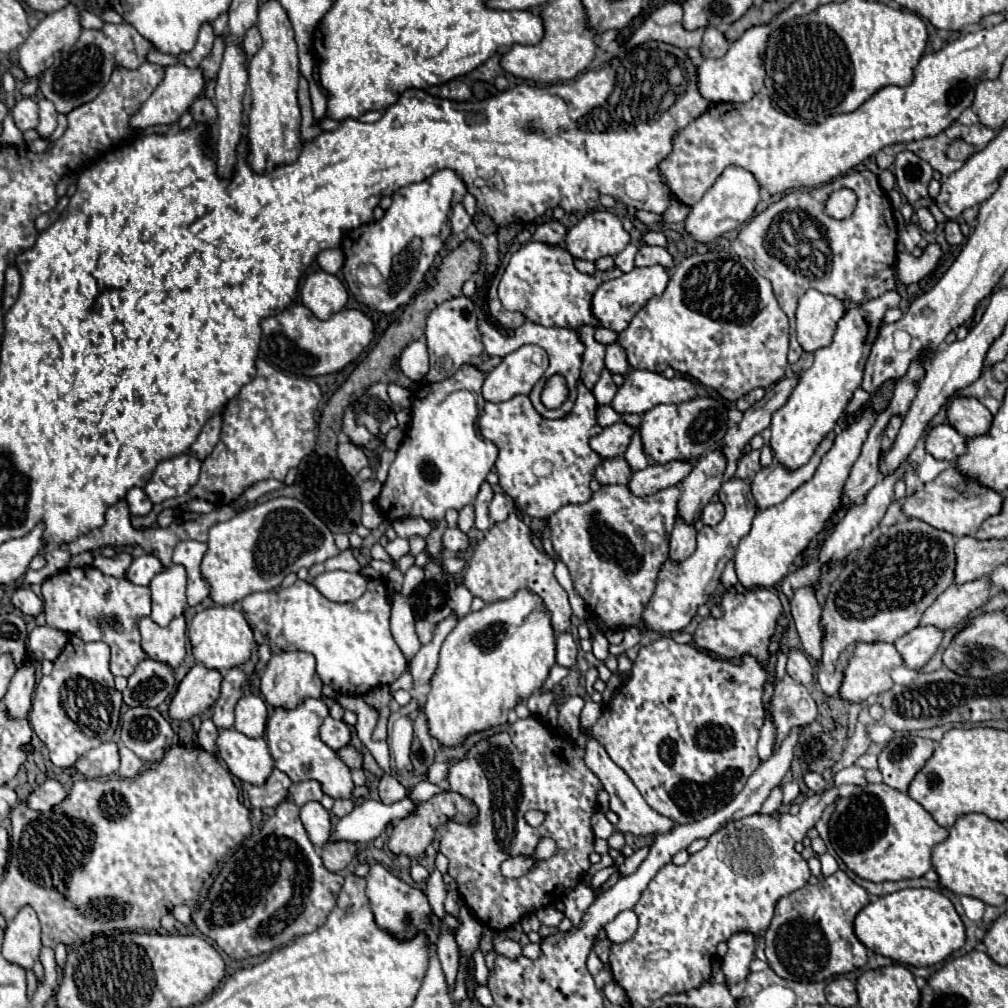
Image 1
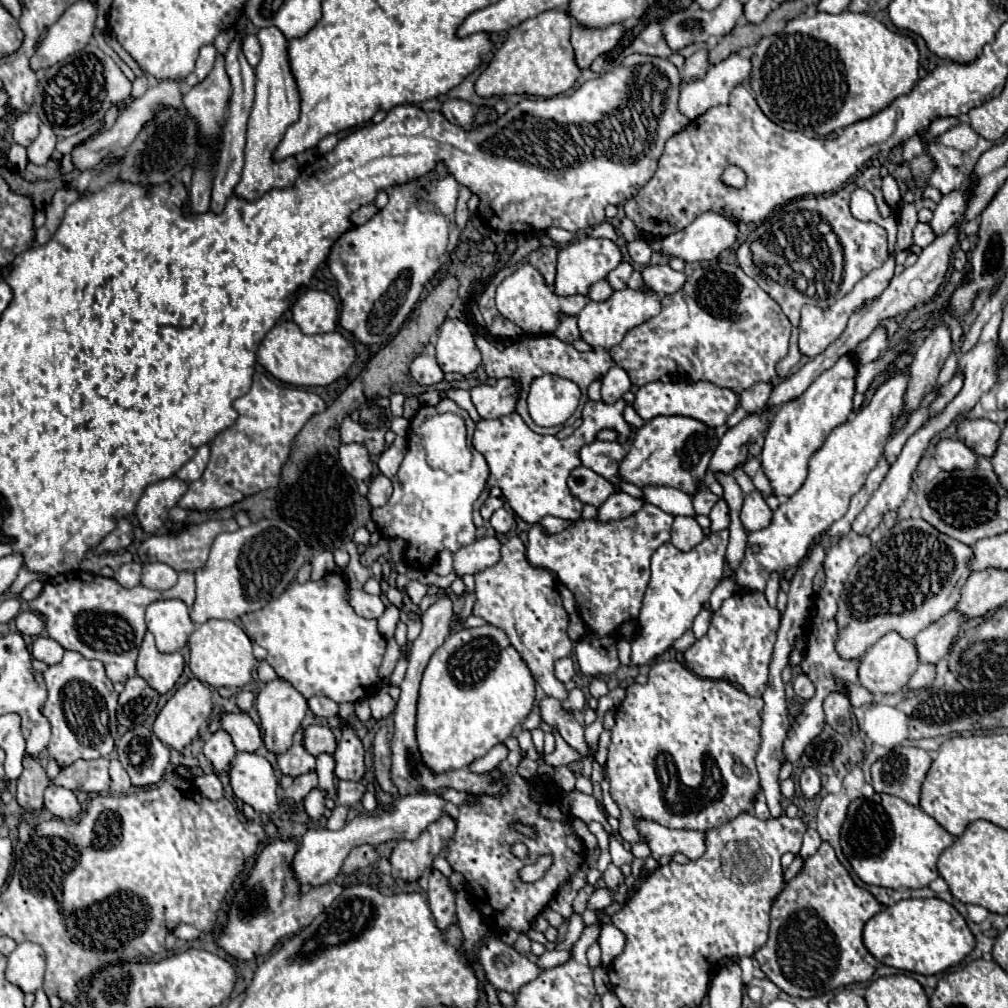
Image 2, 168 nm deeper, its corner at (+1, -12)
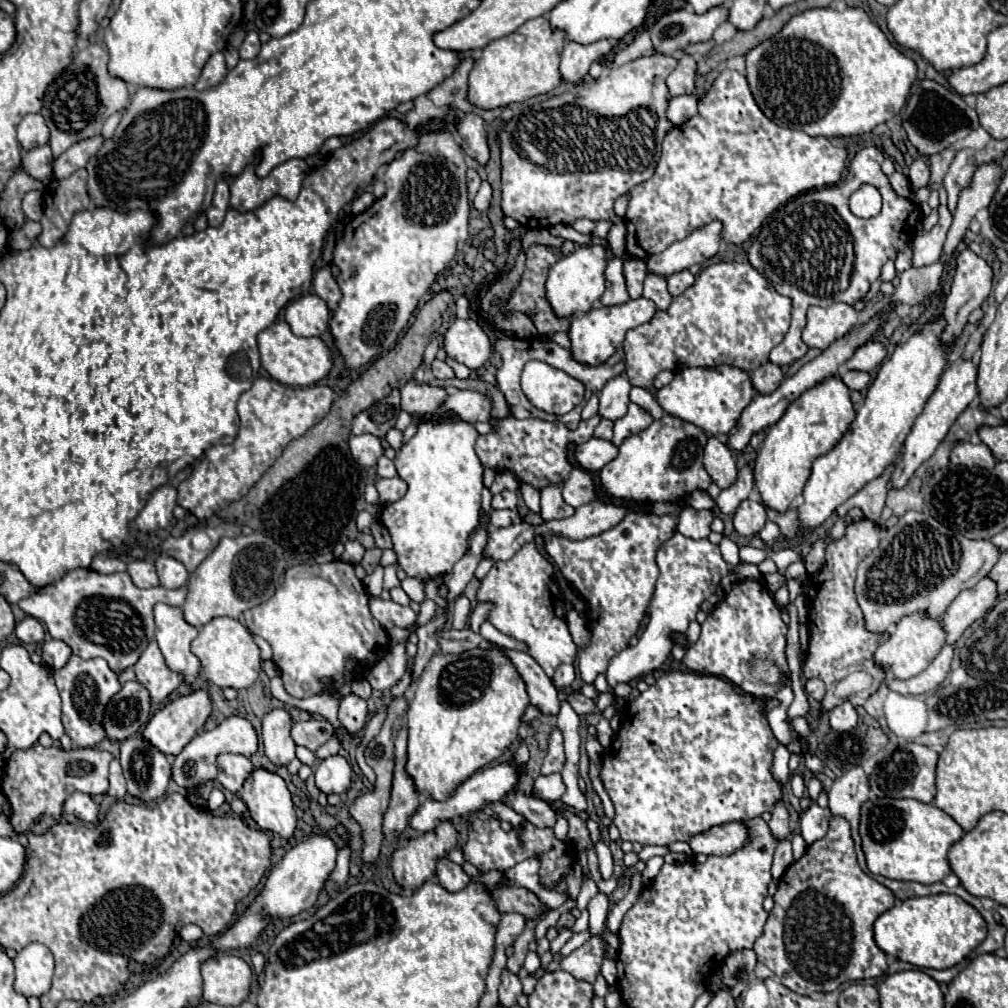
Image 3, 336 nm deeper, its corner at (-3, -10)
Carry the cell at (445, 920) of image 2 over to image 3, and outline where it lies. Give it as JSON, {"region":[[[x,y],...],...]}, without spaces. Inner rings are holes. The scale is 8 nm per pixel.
{"region":[[[447,857],[437,861],[437,877],[439,877],[439,885],[443,885],[447,891],[461,891],[471,881],[471,877],[463,871],[463,867],[455,865]]]}

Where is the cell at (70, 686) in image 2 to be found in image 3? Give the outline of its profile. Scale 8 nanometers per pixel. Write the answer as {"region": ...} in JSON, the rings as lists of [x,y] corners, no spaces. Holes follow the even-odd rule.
{"region":[[[73,655],[69,663],[55,671],[55,683],[61,695],[61,711],[63,711],[63,727],[65,733],[73,739],[77,747],[93,747],[105,739],[105,731],[101,727],[103,709],[109,699],[121,689],[117,673],[113,673],[105,659],[89,659],[83,661],[81,657]]]}

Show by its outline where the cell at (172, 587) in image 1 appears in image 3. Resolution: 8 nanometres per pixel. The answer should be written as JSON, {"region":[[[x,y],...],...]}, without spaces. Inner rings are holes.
{"region":[[[165,603],[155,605],[155,639],[171,671],[183,677],[183,683],[193,685],[201,671],[199,659],[189,651],[191,641],[197,637],[197,629],[183,619],[179,607]]]}

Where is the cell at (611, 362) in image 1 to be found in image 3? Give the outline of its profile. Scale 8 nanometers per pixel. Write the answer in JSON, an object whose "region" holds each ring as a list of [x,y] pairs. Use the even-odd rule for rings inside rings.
{"region":[[[625,375],[611,379],[603,391],[599,391],[599,415],[609,421],[617,421],[625,415],[629,405],[629,381]]]}

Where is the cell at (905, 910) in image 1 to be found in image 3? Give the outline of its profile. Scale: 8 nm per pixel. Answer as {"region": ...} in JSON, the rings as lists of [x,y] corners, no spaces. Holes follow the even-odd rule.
{"region":[[[947,893],[897,901],[875,921],[875,941],[887,955],[927,969],[959,965],[985,937],[987,925],[981,913],[961,897]]]}

